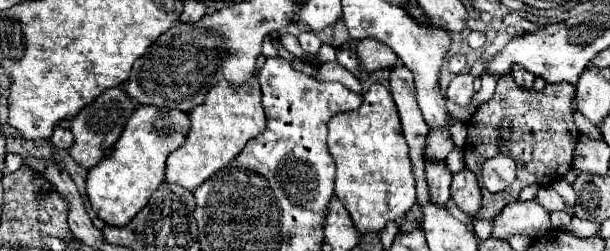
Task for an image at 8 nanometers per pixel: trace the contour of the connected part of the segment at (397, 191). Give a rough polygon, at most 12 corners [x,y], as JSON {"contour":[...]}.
{"contour":[[387,87],[329,121],[335,195],[359,233],[417,201]]}

